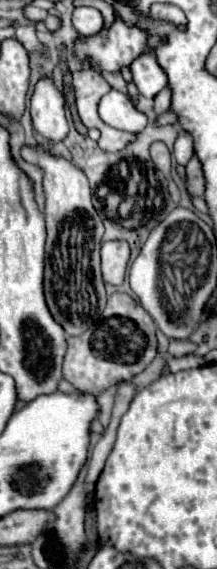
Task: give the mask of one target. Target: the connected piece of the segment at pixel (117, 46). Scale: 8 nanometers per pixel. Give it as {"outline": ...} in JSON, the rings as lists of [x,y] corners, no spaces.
{"outline":[[[115,16],[111,26],[103,26],[101,32],[95,36],[79,36],[73,42],[73,56],[79,62],[89,62],[95,72],[113,72],[121,74],[121,68],[131,68],[131,64],[141,56],[141,54],[153,54],[151,46],[151,32],[149,28],[141,26],[131,26],[123,18]]]}

